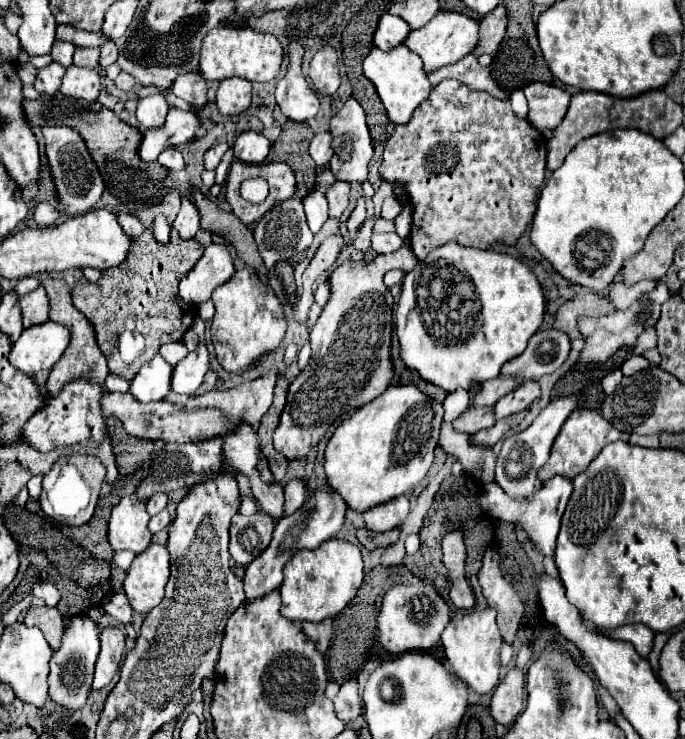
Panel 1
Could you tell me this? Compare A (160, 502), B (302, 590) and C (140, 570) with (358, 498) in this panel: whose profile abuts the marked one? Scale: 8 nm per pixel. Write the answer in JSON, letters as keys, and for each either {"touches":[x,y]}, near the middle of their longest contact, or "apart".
{"A":"apart","B":"apart","C":"apart"}

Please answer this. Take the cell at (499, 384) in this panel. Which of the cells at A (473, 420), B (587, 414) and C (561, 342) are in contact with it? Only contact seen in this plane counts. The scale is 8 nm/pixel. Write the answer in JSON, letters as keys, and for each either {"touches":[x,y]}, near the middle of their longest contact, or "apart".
{"A":{"touches":[483,406]},"B":"apart","C":{"touches":[511,377]}}

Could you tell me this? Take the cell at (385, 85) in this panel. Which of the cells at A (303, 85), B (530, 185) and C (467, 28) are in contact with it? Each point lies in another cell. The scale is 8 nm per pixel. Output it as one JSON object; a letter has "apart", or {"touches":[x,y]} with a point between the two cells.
{"A":"apart","B":{"touches":[416,108]},"C":{"touches":[416,55]}}

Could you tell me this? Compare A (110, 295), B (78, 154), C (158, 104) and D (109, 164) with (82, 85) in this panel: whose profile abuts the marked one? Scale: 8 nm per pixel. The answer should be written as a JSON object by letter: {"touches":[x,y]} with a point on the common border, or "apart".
{"A":"apart","B":"apart","C":"apart","D":{"touches":[76,97]}}

